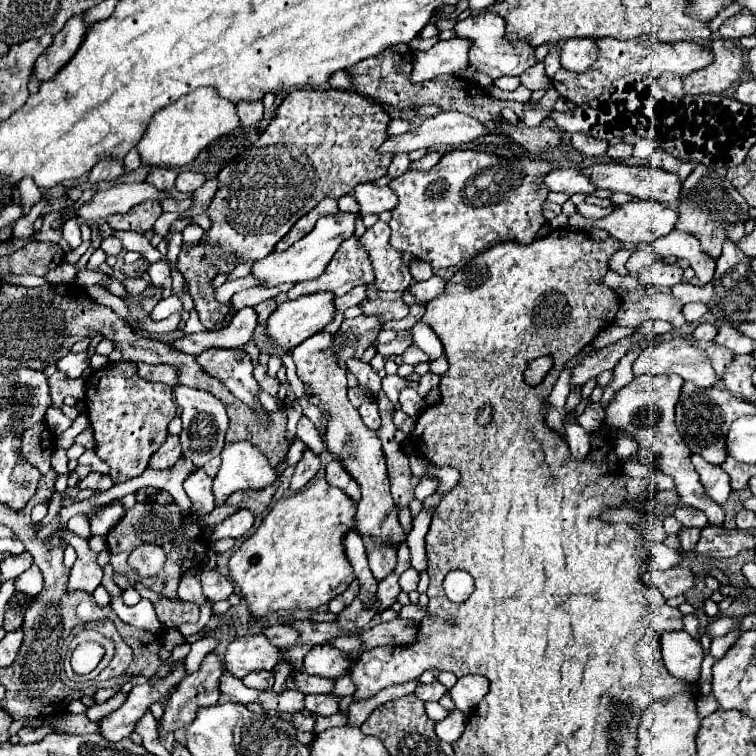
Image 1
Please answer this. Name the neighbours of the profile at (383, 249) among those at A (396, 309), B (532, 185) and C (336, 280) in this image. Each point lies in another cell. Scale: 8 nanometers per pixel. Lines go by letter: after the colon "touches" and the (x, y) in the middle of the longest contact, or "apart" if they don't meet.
A: touches (392, 290)
B: touches (389, 239)
C: touches (368, 258)

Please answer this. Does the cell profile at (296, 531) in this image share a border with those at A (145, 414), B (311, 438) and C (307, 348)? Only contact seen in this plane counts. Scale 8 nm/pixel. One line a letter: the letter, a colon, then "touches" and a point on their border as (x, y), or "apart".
A: apart
B: apart
C: touches (354, 516)

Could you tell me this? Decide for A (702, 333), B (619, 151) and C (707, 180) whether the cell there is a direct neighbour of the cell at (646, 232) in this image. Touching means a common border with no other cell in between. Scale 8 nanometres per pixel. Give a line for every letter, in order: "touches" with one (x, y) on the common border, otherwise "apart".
A: apart
B: apart
C: touches (677, 213)

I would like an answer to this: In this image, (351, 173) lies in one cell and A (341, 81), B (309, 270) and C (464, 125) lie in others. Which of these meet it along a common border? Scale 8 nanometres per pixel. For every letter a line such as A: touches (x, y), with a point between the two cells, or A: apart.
A: touches (340, 89)
B: touches (263, 257)
C: touches (384, 152)

